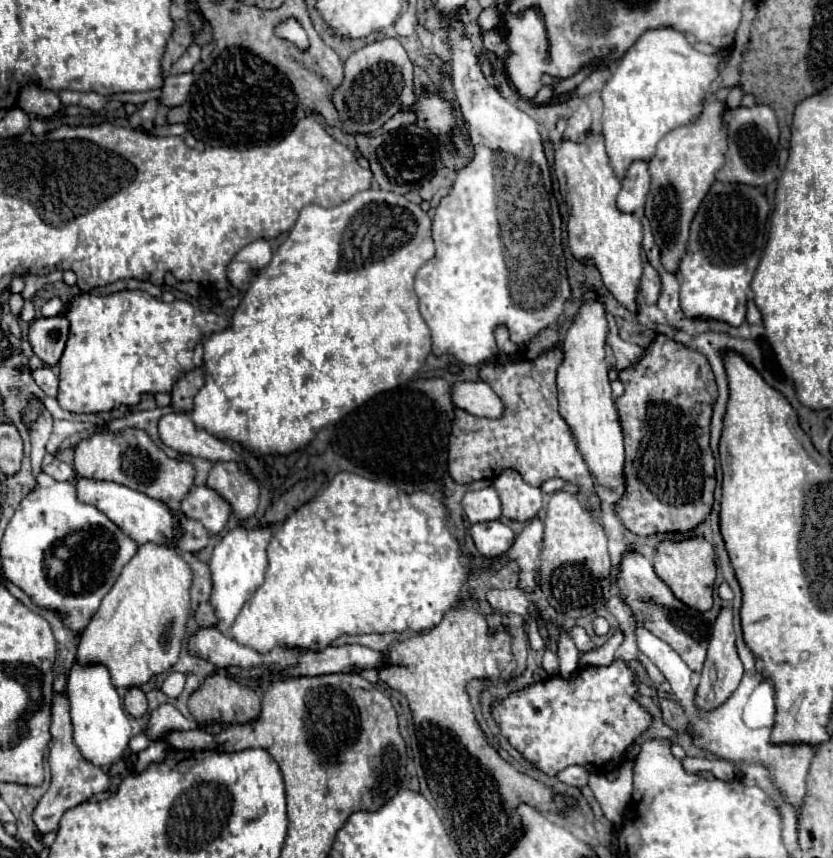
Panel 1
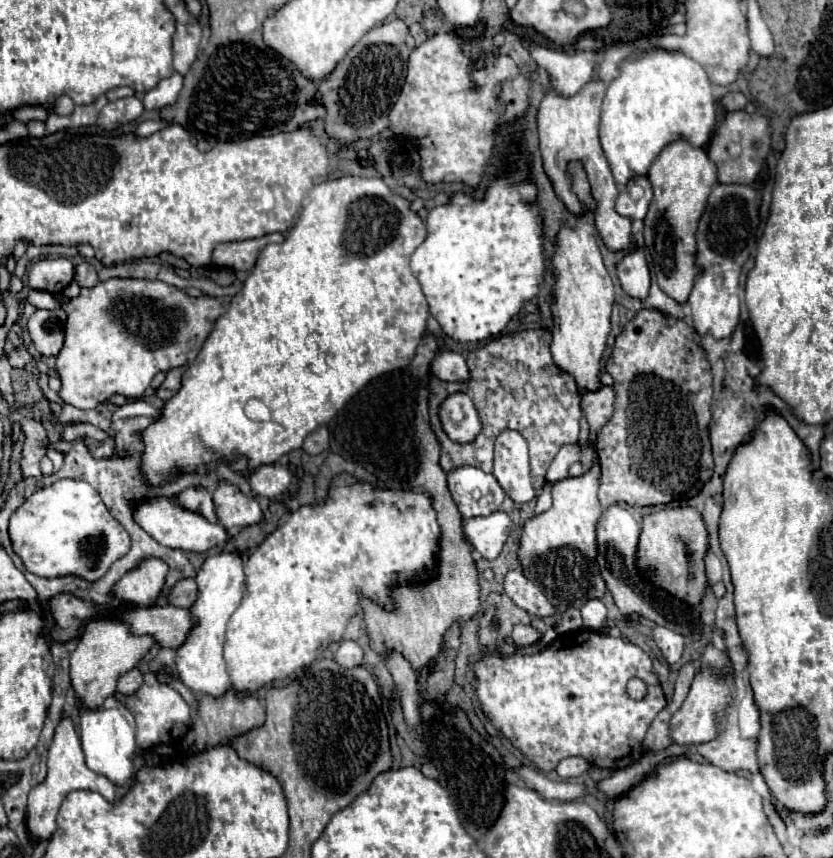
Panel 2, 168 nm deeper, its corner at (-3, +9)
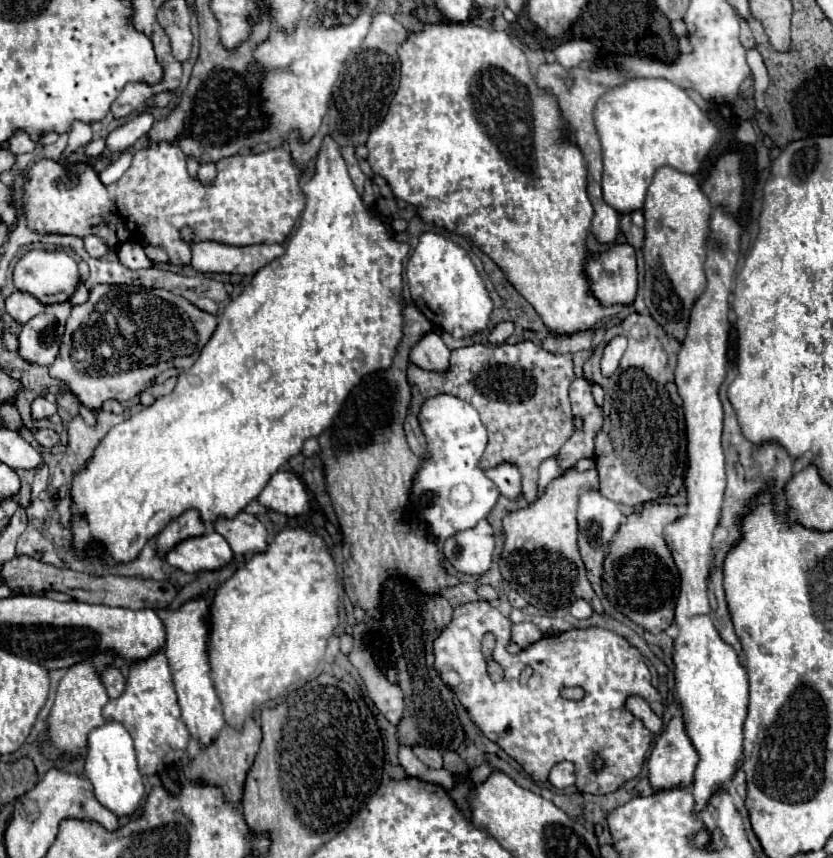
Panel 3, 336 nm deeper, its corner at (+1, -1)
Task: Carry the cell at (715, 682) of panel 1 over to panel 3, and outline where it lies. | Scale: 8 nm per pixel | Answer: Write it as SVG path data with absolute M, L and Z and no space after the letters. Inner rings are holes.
M673 716L657 736L649 758L649 780L655 788L689 786L699 764L699 754L685 730L683 716Z

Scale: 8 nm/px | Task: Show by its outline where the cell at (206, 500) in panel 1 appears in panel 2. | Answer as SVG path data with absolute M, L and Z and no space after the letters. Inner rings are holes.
M187 488L185 492L181 492L181 494L177 496L177 502L183 504L183 508L187 508L187 510L191 510L191 512L199 512L199 514L205 516L207 520L217 522L211 494L209 494L205 488Z

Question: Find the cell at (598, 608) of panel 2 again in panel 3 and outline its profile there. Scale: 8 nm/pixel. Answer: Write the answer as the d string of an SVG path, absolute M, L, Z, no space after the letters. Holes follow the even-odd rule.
M579 600L579 602L571 604L569 610L571 610L571 614L573 614L575 618L579 618L579 620L587 620L587 618L593 616L593 608L591 608L591 604L585 602L585 600Z

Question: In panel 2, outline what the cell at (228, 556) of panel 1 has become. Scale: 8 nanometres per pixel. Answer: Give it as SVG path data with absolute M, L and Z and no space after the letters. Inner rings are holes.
M221 552L205 560L203 568L197 572L195 580L199 586L199 596L195 604L189 608L191 616L195 616L195 628L187 634L187 640L175 650L175 666L179 672L179 680L199 696L213 696L219 698L227 690L231 690L229 674L223 660L223 640L225 640L225 626L235 608L241 602L243 588L245 588L245 572L243 572L243 554L239 552Z

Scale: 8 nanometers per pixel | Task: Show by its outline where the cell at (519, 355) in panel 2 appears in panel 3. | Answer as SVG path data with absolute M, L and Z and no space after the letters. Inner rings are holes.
M525 340L519 344L501 344L497 348L475 344L475 346L467 346L467 348L459 348L459 350L451 352L451 370L447 374L435 374L435 372L419 370L419 366L409 364L407 380L409 380L411 390L413 390L413 400L409 406L407 420L405 420L405 436L407 436L409 448L419 458L423 458L423 460L429 458L427 440L425 440L425 434L423 434L421 424L419 424L419 410L421 410L423 402L437 396L437 394L453 394L453 396L457 396L457 398L461 398L461 400L465 400L477 408L477 412L481 414L481 422L489 432L489 444L487 444L487 450L483 452L479 466L483 470L489 470L489 468L493 468L505 460L515 462L523 474L523 498L529 504L533 504L537 500L539 464L543 460L555 456L559 452L559 448L575 432L573 412L569 406L569 384L575 380L571 354L551 354L551 352L543 350L541 346L533 344L531 340Z

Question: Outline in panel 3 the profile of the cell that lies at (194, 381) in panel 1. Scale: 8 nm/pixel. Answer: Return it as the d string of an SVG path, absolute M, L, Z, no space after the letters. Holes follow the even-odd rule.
M173 376L173 378L169 378L169 380L163 382L163 384L153 384L153 386L149 386L149 388L143 390L143 394L141 394L141 404L143 404L143 406L151 406L157 398L167 396L167 394L175 388L175 384L177 384L177 378Z

